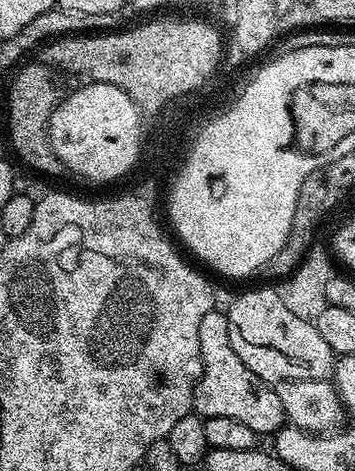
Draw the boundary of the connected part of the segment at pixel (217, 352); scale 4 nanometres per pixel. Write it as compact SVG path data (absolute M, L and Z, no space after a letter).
M221 308L210 309L208 315L204 315L204 320L200 322L200 359L202 374L198 376L198 385L194 388L193 407L193 412L199 417L205 419L221 415L228 419L236 419L240 423L245 423L247 427L252 427L252 431L259 435L265 433L274 435L287 424L284 403L280 403L280 395L276 395L276 391L272 391L268 383L264 383L256 374L248 371L244 359L240 359L240 355L236 355L232 348L232 339L228 335L228 319Z

